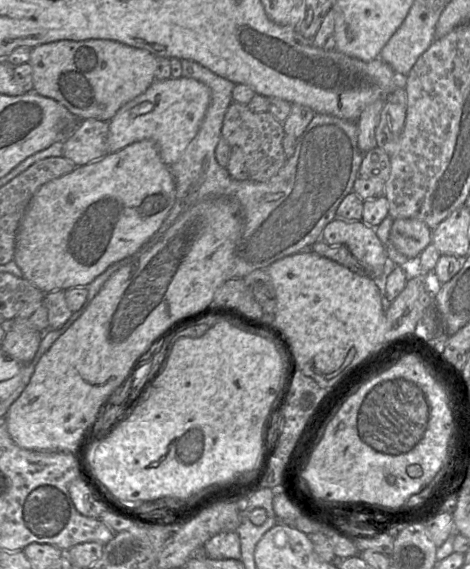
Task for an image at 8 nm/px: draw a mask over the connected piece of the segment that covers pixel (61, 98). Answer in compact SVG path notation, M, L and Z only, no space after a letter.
M61 40L31 49L33 91L51 98L80 120L109 122L125 104L155 81L156 57L150 52L112 40Z

